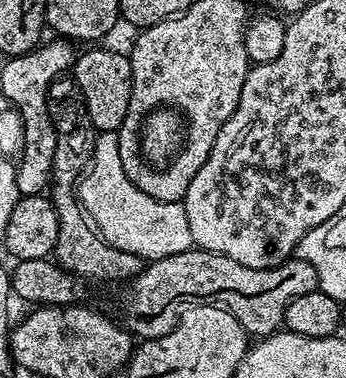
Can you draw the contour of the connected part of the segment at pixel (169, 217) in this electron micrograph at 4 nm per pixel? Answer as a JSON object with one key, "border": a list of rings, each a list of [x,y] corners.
{"border":[[[114,130],[104,131],[98,136],[98,149],[91,155],[89,164],[89,175],[95,180],[92,183],[80,182],[77,187],[77,198],[99,236],[109,246],[133,253],[144,261],[173,257],[192,250],[189,217],[185,217],[182,202],[157,201],[157,197],[141,193],[141,189],[129,181],[121,165],[118,145],[119,137]]]}

